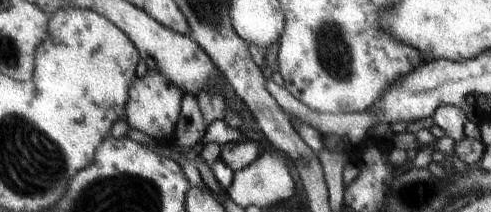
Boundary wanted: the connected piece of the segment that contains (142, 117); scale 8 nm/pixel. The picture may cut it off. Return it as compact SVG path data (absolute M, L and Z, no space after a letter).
M155 66L148 69L144 77L136 77L129 85L127 103L124 107L124 119L133 129L147 133L160 144L169 144L172 141L174 122L179 119L181 100L184 93L170 79L166 78Z

